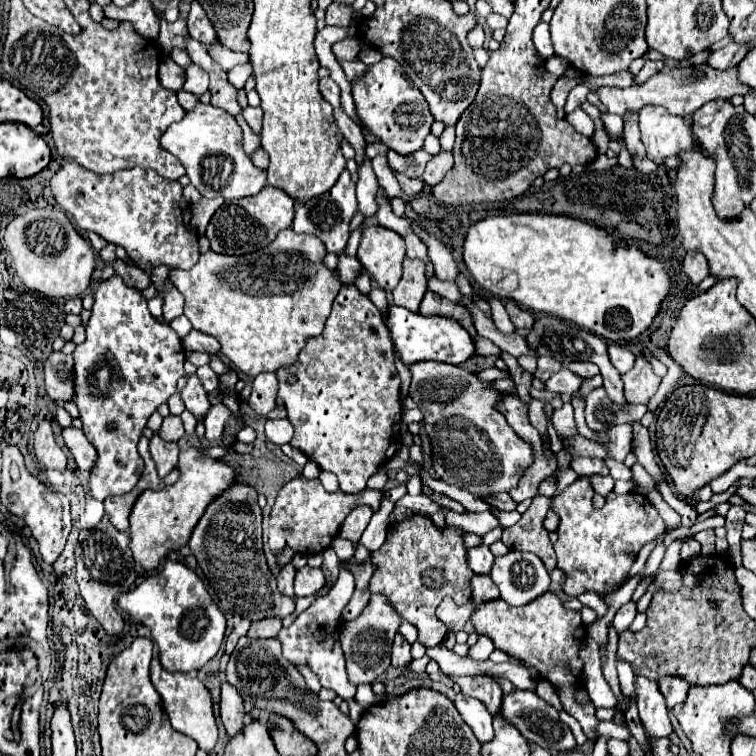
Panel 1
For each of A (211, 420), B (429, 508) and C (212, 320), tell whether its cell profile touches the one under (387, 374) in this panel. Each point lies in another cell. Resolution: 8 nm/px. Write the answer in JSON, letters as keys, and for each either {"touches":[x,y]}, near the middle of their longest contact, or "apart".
{"A":"apart","B":"apart","C":{"touches":[314,336]}}

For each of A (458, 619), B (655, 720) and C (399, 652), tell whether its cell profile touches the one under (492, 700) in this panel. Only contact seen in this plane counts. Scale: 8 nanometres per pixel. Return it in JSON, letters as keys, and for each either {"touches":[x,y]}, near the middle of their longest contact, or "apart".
{"A":"apart","B":"apart","C":"apart"}

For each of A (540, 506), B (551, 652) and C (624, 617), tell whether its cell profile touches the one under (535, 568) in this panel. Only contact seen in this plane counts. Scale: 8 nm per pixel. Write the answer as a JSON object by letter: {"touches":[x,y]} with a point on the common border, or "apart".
{"A":{"touches":[534,554]},"B":{"touches":[525,604]},"C":"apart"}

